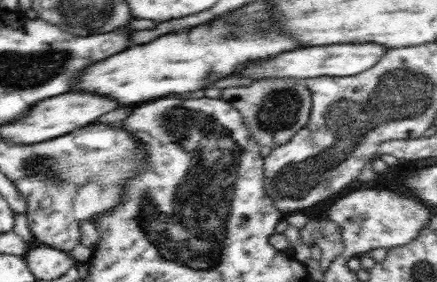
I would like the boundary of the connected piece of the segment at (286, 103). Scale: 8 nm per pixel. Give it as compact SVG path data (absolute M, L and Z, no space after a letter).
M265 78L255 81L247 88L224 88L223 100L231 103L244 118L253 139L262 146L287 144L293 136L303 130L309 120L312 109L310 90L305 87L306 79Z

